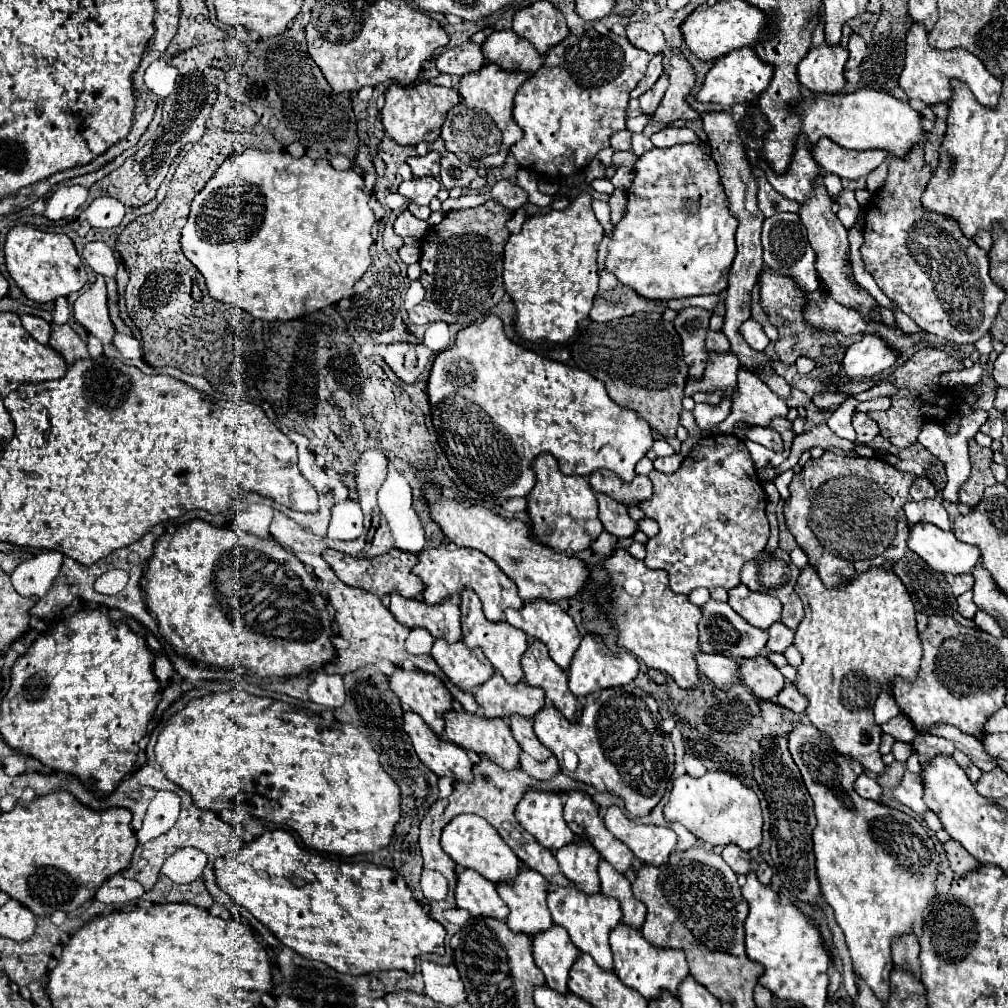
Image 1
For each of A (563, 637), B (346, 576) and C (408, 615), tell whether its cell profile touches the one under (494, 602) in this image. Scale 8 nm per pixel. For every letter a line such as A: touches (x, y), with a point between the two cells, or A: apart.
A: touches (512, 608)
B: touches (418, 576)
C: touches (438, 603)

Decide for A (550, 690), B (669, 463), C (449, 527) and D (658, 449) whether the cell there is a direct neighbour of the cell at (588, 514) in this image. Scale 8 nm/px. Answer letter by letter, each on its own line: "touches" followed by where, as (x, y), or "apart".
A: apart
B: apart
C: touches (544, 543)
D: apart

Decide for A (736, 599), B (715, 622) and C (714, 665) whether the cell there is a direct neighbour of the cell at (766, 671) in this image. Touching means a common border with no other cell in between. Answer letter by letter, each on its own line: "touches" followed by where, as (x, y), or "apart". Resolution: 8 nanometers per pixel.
A: apart
B: touches (751, 657)
C: touches (738, 672)

